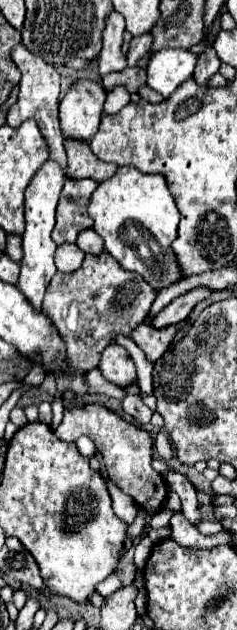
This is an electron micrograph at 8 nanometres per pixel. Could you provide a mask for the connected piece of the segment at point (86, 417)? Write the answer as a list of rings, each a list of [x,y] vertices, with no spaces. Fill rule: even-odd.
[[[90,403],[90,405],[80,405],[72,409],[64,409],[64,419],[54,433],[62,441],[74,441],[76,437],[90,437],[98,449],[98,453],[104,459],[104,465],[108,469],[110,481],[120,487],[124,493],[134,497],[134,501],[146,509],[148,513],[156,513],[162,509],[162,501],[166,499],[168,487],[164,483],[164,477],[156,473],[150,465],[152,461],[152,437],[144,429],[138,429],[136,425],[124,421],[120,415],[114,411],[106,409],[104,405]]]

